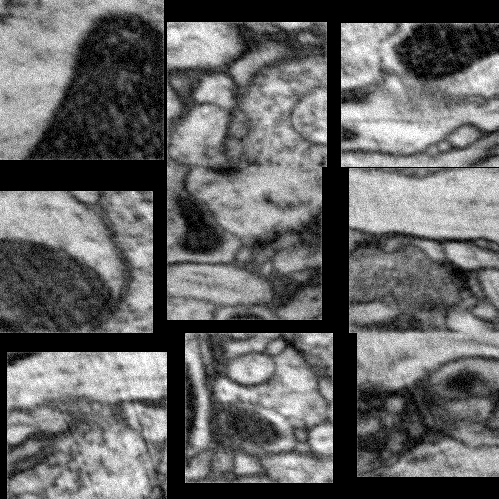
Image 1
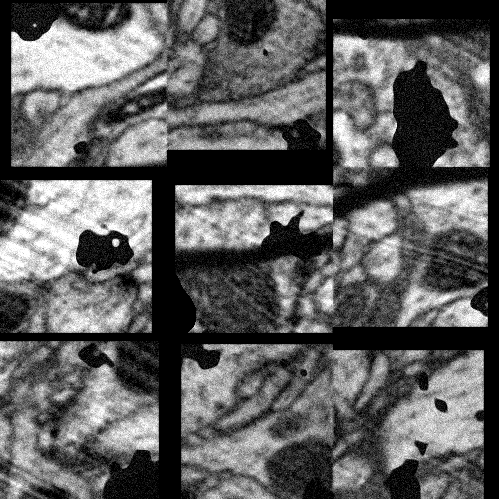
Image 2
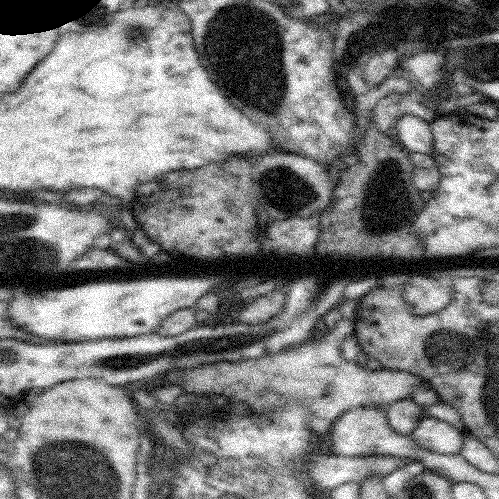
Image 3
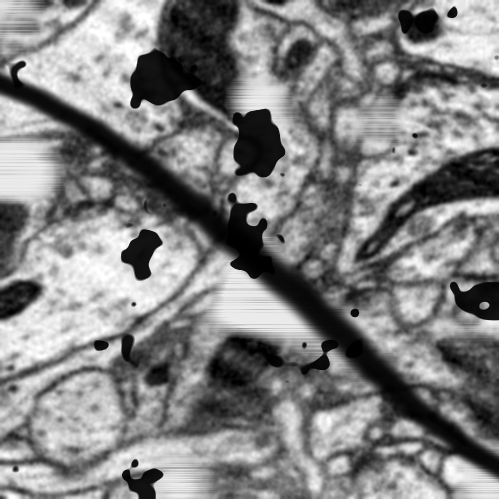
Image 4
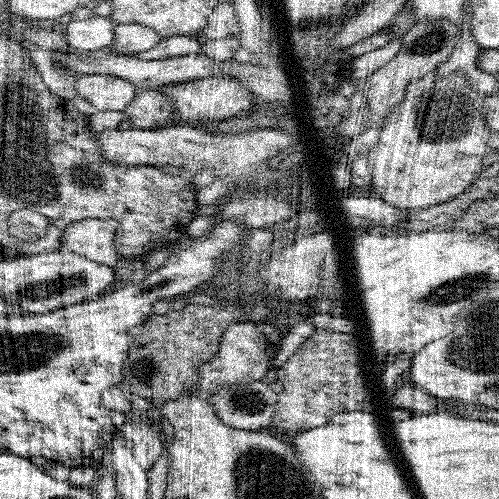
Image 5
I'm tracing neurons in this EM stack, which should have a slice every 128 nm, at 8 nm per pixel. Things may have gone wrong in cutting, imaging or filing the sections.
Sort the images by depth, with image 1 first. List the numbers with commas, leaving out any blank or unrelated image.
1, 2, 3, 5, 4

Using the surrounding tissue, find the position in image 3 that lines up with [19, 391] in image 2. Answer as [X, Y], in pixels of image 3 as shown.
[368, 55]

